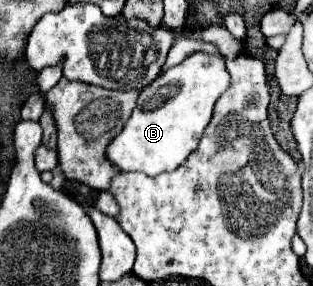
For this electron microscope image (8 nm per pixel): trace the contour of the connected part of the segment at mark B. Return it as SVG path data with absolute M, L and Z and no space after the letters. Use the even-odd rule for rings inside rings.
M195 51L183 59L183 63L161 73L151 85L147 85L137 107L125 123L123 131L107 147L107 159L121 171L141 171L155 177L165 171L175 171L179 163L195 151L205 127L213 117L213 107L219 97L231 87L231 75L221 55L207 55Z

